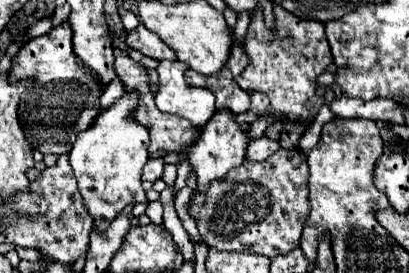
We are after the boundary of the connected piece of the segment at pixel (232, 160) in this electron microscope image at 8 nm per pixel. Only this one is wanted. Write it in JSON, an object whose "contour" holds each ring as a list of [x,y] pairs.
{"contour":[[[229,109],[215,111],[215,115],[207,121],[207,125],[201,127],[201,137],[193,141],[193,149],[189,149],[187,153],[191,169],[197,173],[197,191],[205,193],[209,181],[221,179],[227,175],[227,171],[241,165],[241,161],[245,161],[247,145],[249,145],[249,127],[237,123],[233,119],[233,113],[229,113]]]}

